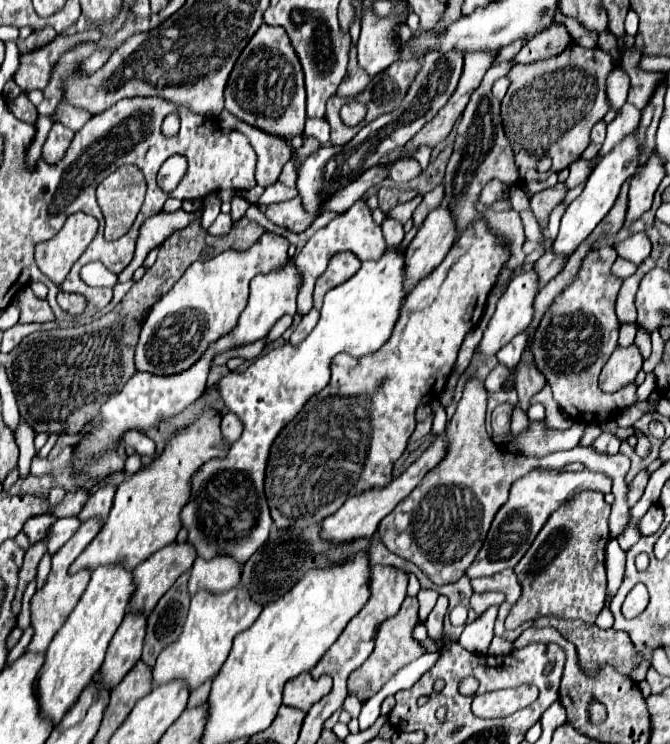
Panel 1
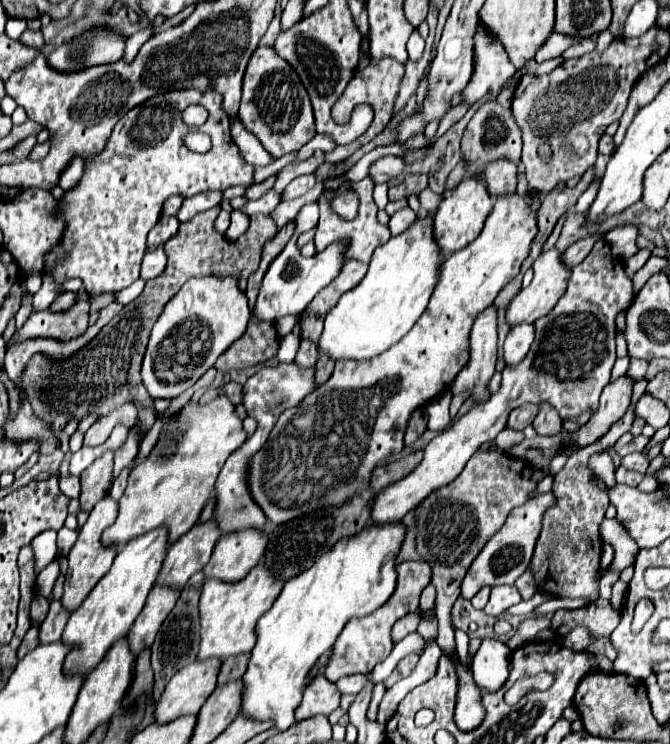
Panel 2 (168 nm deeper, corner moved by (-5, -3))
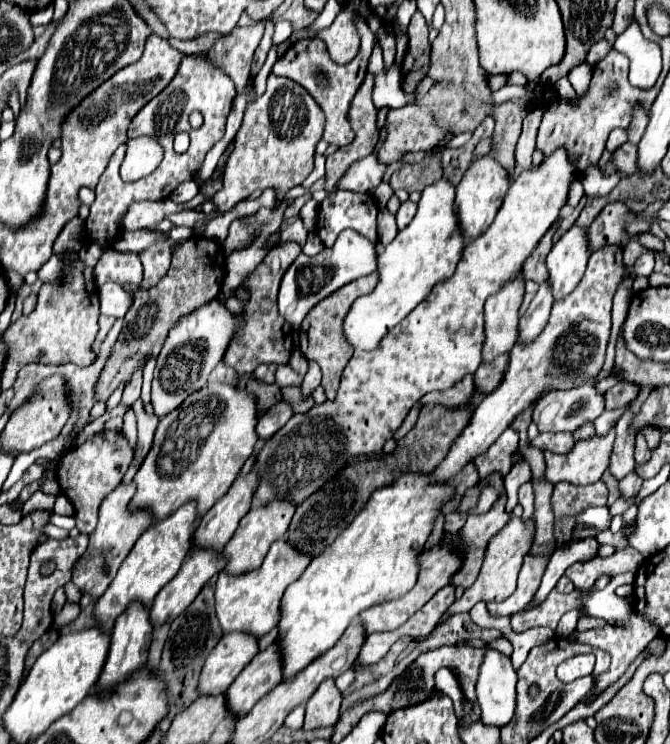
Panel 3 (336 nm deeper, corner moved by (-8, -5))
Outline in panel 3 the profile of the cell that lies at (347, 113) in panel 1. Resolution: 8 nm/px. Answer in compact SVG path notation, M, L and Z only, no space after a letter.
M356 15L354 25L356 25L356 31L360 35L360 49L358 49L358 55L350 63L346 63L346 65L336 63L330 57L324 41L320 41L320 39L302 39L302 41L292 43L288 47L288 51L282 57L278 57L274 67L272 67L274 75L290 77L292 81L296 81L304 89L308 89L308 93L316 99L316 103L320 105L320 109L326 115L326 129L324 129L322 139L328 145L336 145L336 147L348 145L354 139L354 131L350 129L350 123L348 123L348 107L350 107L350 101L352 101L354 93L358 91L358 87L360 87L360 83L366 75L368 59L370 59L370 53L372 53L372 47L374 47L374 35L372 35L368 23L360 15Z

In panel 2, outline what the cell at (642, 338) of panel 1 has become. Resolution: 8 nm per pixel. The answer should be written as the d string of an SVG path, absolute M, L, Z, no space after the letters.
M631 359L629 363L629 369L627 369L627 377L633 379L633 381L641 381L647 373L647 361L641 361L641 359Z

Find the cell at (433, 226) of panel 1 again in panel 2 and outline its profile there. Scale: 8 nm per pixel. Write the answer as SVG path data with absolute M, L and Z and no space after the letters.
M465 177L455 189L449 189L443 193L443 201L437 207L435 213L435 239L439 243L439 249L443 255L451 255L459 251L461 247L469 245L477 239L479 231L483 229L483 223L487 215L493 209L493 199L487 191L487 185L483 179L471 179Z

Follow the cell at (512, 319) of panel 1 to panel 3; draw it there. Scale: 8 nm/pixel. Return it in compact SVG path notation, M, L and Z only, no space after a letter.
M578 225L568 229L558 243L554 243L552 251L546 257L548 267L548 285L552 291L554 301L560 301L568 297L578 281L582 279L582 273L586 269L590 251L588 251L588 237L586 231Z

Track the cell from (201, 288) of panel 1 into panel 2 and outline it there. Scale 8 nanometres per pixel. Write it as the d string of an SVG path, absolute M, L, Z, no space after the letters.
M235 277L189 279L167 303L149 337L141 377L151 399L173 399L195 385L217 357L245 333L247 321L247 297L239 291Z

